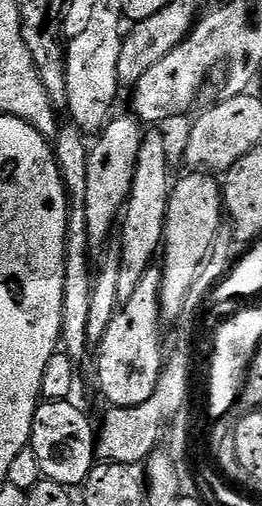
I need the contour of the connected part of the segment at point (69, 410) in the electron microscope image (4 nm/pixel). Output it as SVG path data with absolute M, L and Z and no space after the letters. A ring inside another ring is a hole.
M54 399L37 404L29 438L35 457L39 457L42 476L48 482L61 483L67 489L80 488L98 462L95 423L88 419L73 401Z

